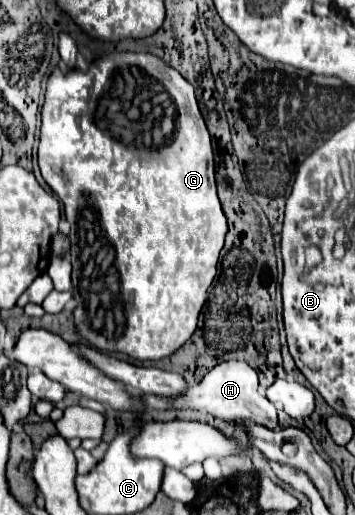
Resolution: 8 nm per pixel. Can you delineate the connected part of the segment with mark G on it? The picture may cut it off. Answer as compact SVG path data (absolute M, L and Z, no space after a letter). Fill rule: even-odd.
M112 53L108 57L102 57L100 61L92 63L90 69L86 73L74 69L74 71L68 71L68 73L62 73L60 69L54 69L52 75L48 77L48 85L46 85L46 101L44 101L44 107L42 107L42 127L40 127L40 145L38 145L38 163L40 163L40 171L42 171L42 177L44 181L50 185L50 189L58 195L58 199L64 203L64 213L66 213L66 219L68 223L72 225L70 229L70 263L72 263L72 293L74 293L74 299L78 299L78 305L76 309L72 311L72 317L74 317L74 325L76 325L76 333L92 347L92 349L98 349L98 351L104 351L104 353L124 353L132 359L138 359L138 361L160 361L168 355L172 355L174 351L178 351L190 337L192 333L196 331L196 325L198 325L198 317L200 317L200 311L208 299L208 289L216 277L216 271L218 271L218 257L220 257L220 249L224 245L224 235L228 233L228 223L226 223L226 217L224 217L224 211L222 211L222 205L220 205L220 199L216 195L216 183L214 183L214 151L212 151L212 141L210 141L210 135L208 135L208 129L204 125L204 119L200 115L200 109L198 109L198 103L196 103L196 97L194 97L194 87L172 67L168 67L162 59L154 57L154 55L148 55L148 53Z

